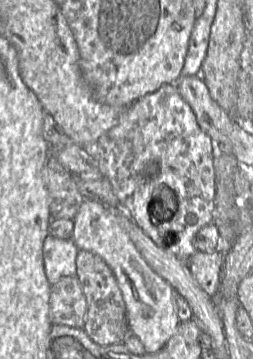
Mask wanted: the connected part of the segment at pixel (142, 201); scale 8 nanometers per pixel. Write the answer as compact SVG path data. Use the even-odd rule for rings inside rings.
M167 84L158 90L139 98L124 109L119 122L103 134L97 141L97 163L99 172L112 186L121 207L130 218L143 230L143 232L161 249L175 255L180 260L187 262L196 252L194 238L197 232L207 224L214 221L215 217L215 170L213 159L213 141L200 128L196 116L190 105L182 98L176 84Z

